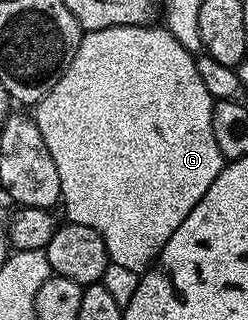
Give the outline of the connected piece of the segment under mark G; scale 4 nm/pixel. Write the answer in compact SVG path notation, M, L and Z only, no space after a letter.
M124 25L85 32L76 49L76 57L72 57L68 69L64 69L56 85L52 85L50 92L33 108L32 117L40 129L40 137L44 137L44 145L48 145L48 153L52 153L52 161L56 161L56 173L60 173L60 207L66 210L65 218L76 225L88 225L88 229L96 229L115 268L118 266L122 271L137 273L149 271L164 245L168 245L168 237L172 237L172 233L184 225L184 217L196 209L200 197L208 193L208 185L212 185L212 181L216 181L222 172L224 160L216 145L216 137L212 137L212 109L215 102L204 86L204 81L200 81L197 58L188 49L184 49L180 41L176 41L176 37L165 25Z

